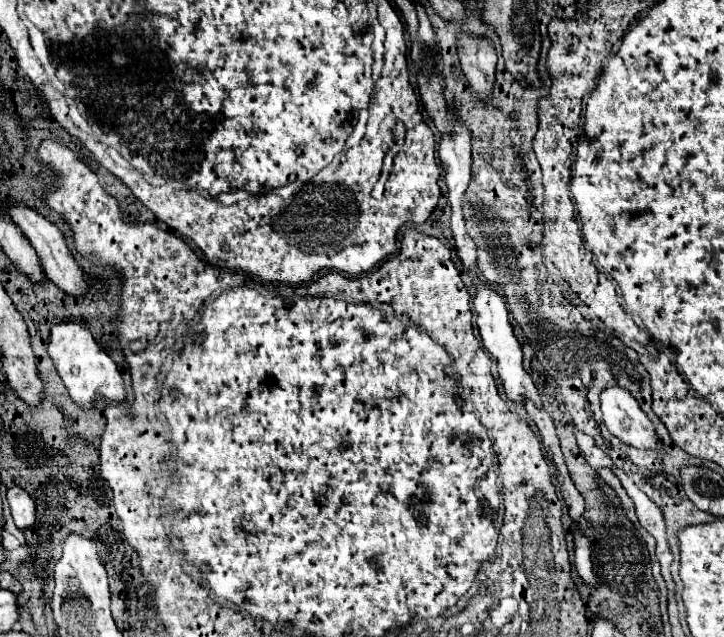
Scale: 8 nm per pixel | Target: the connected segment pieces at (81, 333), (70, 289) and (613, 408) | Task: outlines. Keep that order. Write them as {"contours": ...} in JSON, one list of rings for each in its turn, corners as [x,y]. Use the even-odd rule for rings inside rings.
{"contours":[[[[59,323],[51,329],[49,339],[49,357],[55,363],[55,369],[59,377],[63,379],[65,387],[69,389],[71,397],[83,405],[91,407],[91,401],[97,397],[97,401],[125,401],[125,389],[123,379],[113,363],[113,359],[95,343],[93,335],[83,329],[77,323]]],[[[13,205],[13,207],[9,209],[9,215],[11,215],[11,219],[23,229],[23,233],[27,235],[27,239],[29,239],[31,245],[35,247],[35,251],[37,251],[37,255],[39,255],[39,259],[41,259],[41,265],[43,265],[47,277],[51,277],[51,281],[53,281],[57,287],[61,287],[65,293],[69,293],[69,295],[79,295],[79,293],[83,293],[83,291],[87,289],[85,279],[83,279],[83,271],[81,271],[81,267],[75,263],[75,259],[71,257],[69,249],[67,249],[67,243],[65,243],[65,239],[63,239],[63,233],[61,233],[53,223],[49,223],[45,217],[41,217],[39,213],[35,213],[35,211],[27,209],[27,207],[15,207],[15,205]]],[[[609,387],[601,393],[601,411],[607,429],[623,443],[635,449],[653,449],[665,453],[651,419],[641,411],[639,403],[623,387]]]]}

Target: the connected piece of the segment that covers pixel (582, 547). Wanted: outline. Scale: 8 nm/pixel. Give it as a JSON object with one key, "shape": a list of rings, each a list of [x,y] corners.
{"shape":[[[577,535],[575,537],[575,569],[579,573],[579,577],[589,583],[589,585],[595,585],[595,575],[591,571],[591,543],[583,537],[583,535]]]}

